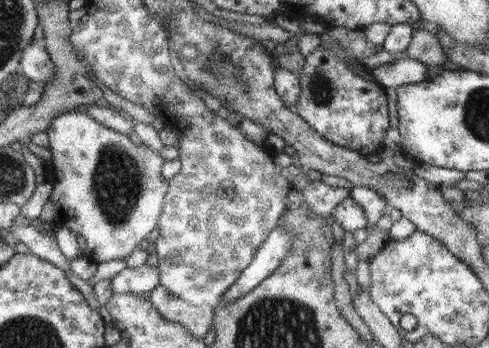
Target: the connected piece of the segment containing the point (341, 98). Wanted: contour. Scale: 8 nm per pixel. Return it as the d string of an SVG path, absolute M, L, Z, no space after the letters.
M321 46L306 56L299 83L301 93L294 109L326 140L360 152L362 156L378 154L385 147L383 138L389 127L388 100L380 84L362 79L331 49Z

